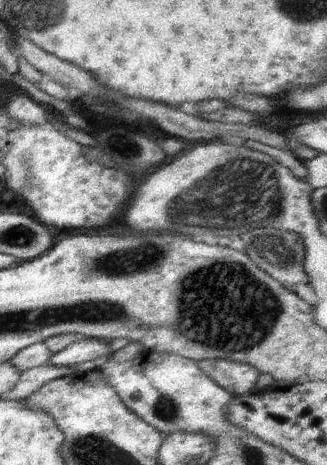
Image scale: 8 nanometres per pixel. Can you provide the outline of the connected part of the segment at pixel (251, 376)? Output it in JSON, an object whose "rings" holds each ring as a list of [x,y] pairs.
{"rings":[[[203,359],[197,362],[203,374],[224,388],[231,396],[251,393],[260,372],[250,364],[225,359]]]}

